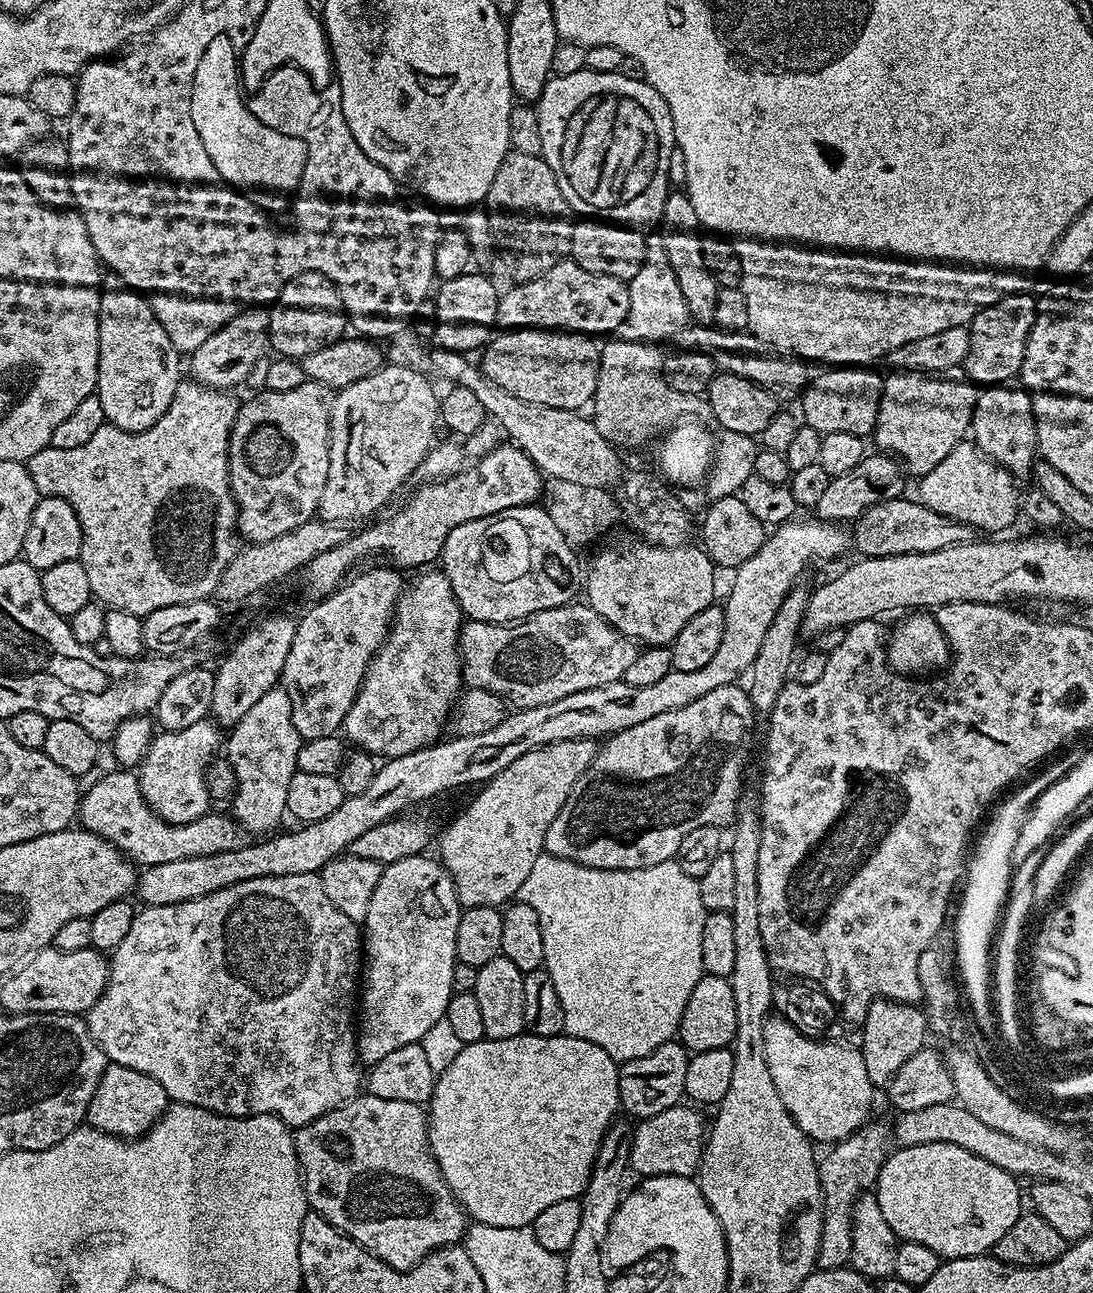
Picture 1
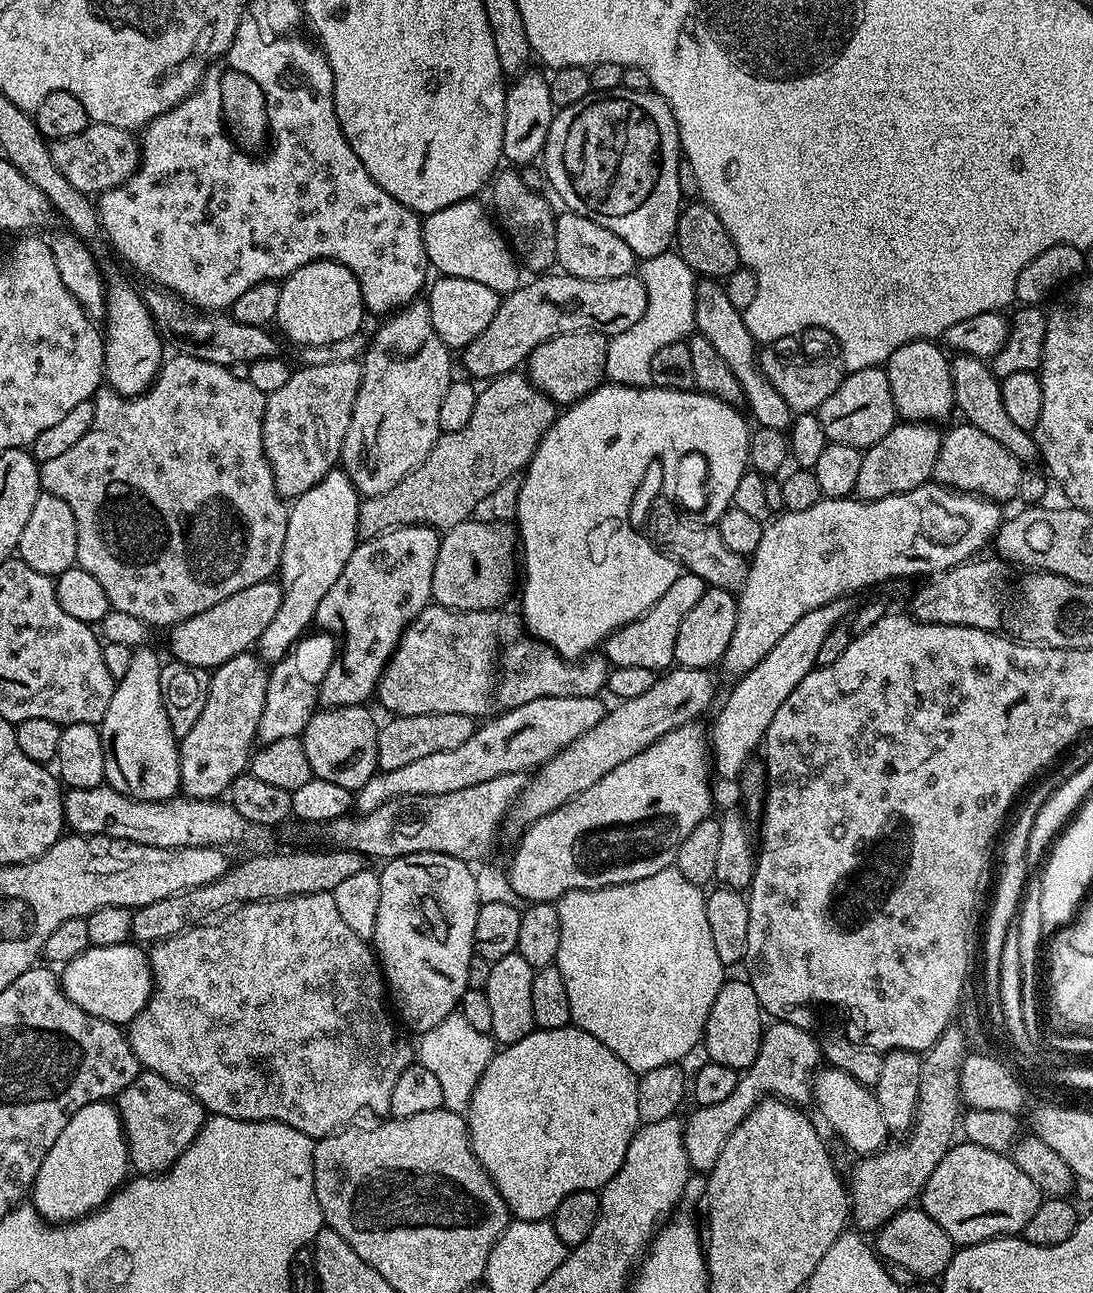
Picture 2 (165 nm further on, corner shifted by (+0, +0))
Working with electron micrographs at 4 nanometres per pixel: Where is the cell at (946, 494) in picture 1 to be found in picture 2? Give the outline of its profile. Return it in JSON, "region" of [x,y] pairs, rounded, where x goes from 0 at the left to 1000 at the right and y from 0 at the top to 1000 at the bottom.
{"region":[[[878,326],[876,331],[863,335],[858,348],[858,357],[855,357],[853,367],[855,374],[866,374],[878,381],[887,381],[894,384],[903,384],[906,387],[919,388],[930,386],[930,380],[935,360],[920,348],[920,345],[909,342],[906,336],[898,336],[891,329]]]}

